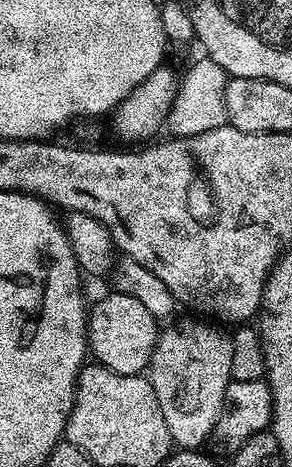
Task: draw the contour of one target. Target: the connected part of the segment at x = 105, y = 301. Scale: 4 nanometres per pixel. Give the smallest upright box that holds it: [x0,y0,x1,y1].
[88,292,158,374]

